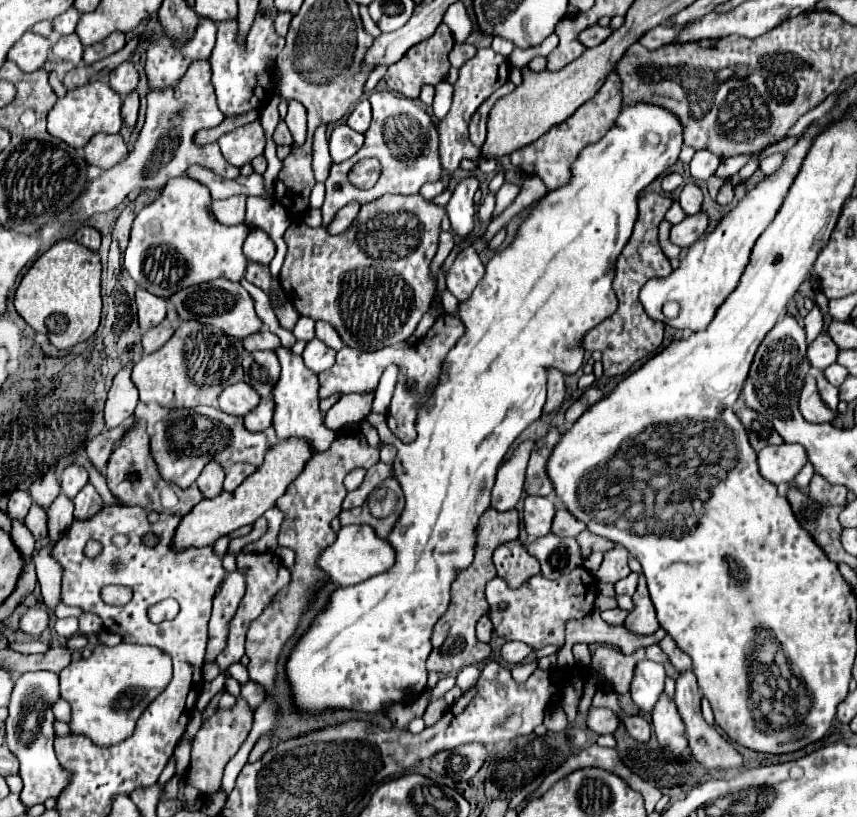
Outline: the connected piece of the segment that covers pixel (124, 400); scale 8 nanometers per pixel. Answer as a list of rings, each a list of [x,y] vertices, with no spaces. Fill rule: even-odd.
[[[126,366],[116,374],[114,384],[108,392],[108,400],[104,408],[106,428],[116,428],[128,418],[132,418],[136,404],[138,404],[138,390],[130,380],[130,366]]]

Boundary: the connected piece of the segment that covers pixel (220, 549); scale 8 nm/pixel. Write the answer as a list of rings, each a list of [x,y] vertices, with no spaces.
[[[250,525],[249,527],[246,526],[245,528],[242,528],[243,530],[236,530],[231,532],[228,535],[222,536],[221,538],[219,538],[214,544],[213,544],[213,548],[214,548],[214,553],[219,557],[219,558],[223,558],[225,553],[227,552],[229,543],[232,539],[237,538],[237,537],[242,537],[247,535],[248,533],[251,532],[253,526]]]

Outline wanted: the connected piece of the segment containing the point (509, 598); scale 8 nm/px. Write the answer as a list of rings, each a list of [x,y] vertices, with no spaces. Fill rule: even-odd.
[[[578,566],[570,574],[548,580],[544,576],[532,576],[522,588],[508,588],[502,578],[494,578],[486,584],[486,598],[492,606],[488,616],[492,618],[494,630],[498,636],[506,640],[522,640],[530,644],[534,650],[540,650],[548,644],[564,644],[564,624],[570,618],[584,618],[594,608],[596,592],[596,578],[584,568]],[[498,602],[508,602],[506,610],[498,608]]]

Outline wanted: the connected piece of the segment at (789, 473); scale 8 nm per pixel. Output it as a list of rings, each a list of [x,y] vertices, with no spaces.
[[[800,444],[766,446],[758,452],[760,474],[772,484],[790,484],[808,462],[806,450]]]

